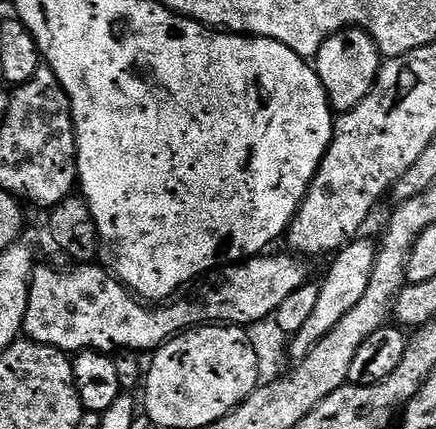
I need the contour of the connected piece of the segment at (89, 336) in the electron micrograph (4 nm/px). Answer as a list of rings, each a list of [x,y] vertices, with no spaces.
[[[290,253],[287,254],[275,254],[272,258],[256,256],[238,264],[228,264],[214,271],[215,287],[212,290],[207,290],[204,294],[197,295],[196,298],[187,298],[184,302],[171,300],[166,304],[152,306],[140,301],[110,270],[102,265],[79,264],[74,267],[75,274],[66,274],[63,270],[54,270],[51,266],[39,264],[31,274],[31,291],[23,321],[23,334],[30,341],[52,346],[64,352],[85,350],[100,352],[144,352],[143,350],[148,350],[148,352],[154,352],[164,342],[204,324],[230,324],[246,328],[253,325],[255,321],[272,317],[293,292],[309,282],[307,266],[303,263],[306,261]]]

